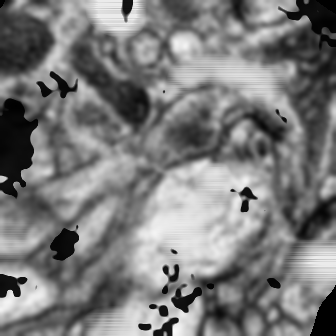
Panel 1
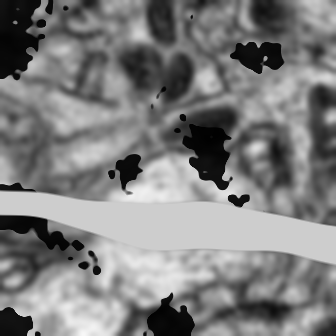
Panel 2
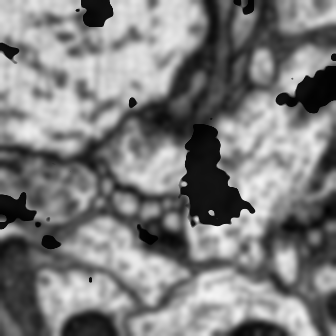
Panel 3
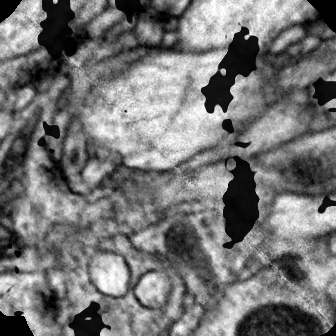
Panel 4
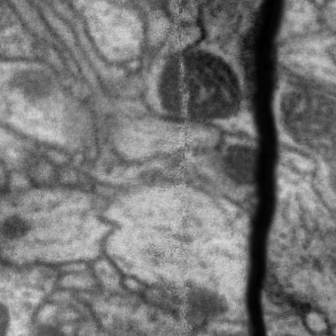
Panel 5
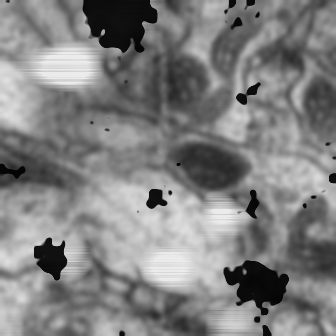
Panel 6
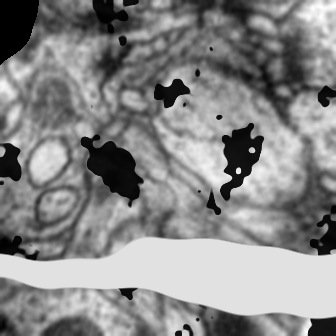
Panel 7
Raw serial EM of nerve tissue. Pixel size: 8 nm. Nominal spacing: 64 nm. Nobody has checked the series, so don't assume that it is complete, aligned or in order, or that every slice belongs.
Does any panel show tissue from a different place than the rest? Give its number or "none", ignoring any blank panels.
3

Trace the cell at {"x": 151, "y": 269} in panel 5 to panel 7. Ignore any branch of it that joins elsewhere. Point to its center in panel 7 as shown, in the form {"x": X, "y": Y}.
{"x": 212, "y": 127}

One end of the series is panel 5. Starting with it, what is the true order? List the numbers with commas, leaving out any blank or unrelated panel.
5, 6, 2, 1, 4, 7

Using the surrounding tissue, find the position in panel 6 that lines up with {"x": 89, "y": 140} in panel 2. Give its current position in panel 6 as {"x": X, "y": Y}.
{"x": 102, "y": 118}

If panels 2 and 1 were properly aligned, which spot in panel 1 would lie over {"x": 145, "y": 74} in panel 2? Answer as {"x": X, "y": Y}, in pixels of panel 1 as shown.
{"x": 106, "y": 119}

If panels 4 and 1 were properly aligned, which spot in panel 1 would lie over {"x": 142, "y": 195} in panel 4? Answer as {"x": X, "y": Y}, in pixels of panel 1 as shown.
{"x": 184, "y": 134}

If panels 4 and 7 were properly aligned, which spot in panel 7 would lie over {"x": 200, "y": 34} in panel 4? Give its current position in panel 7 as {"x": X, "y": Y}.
{"x": 301, "y": 112}

